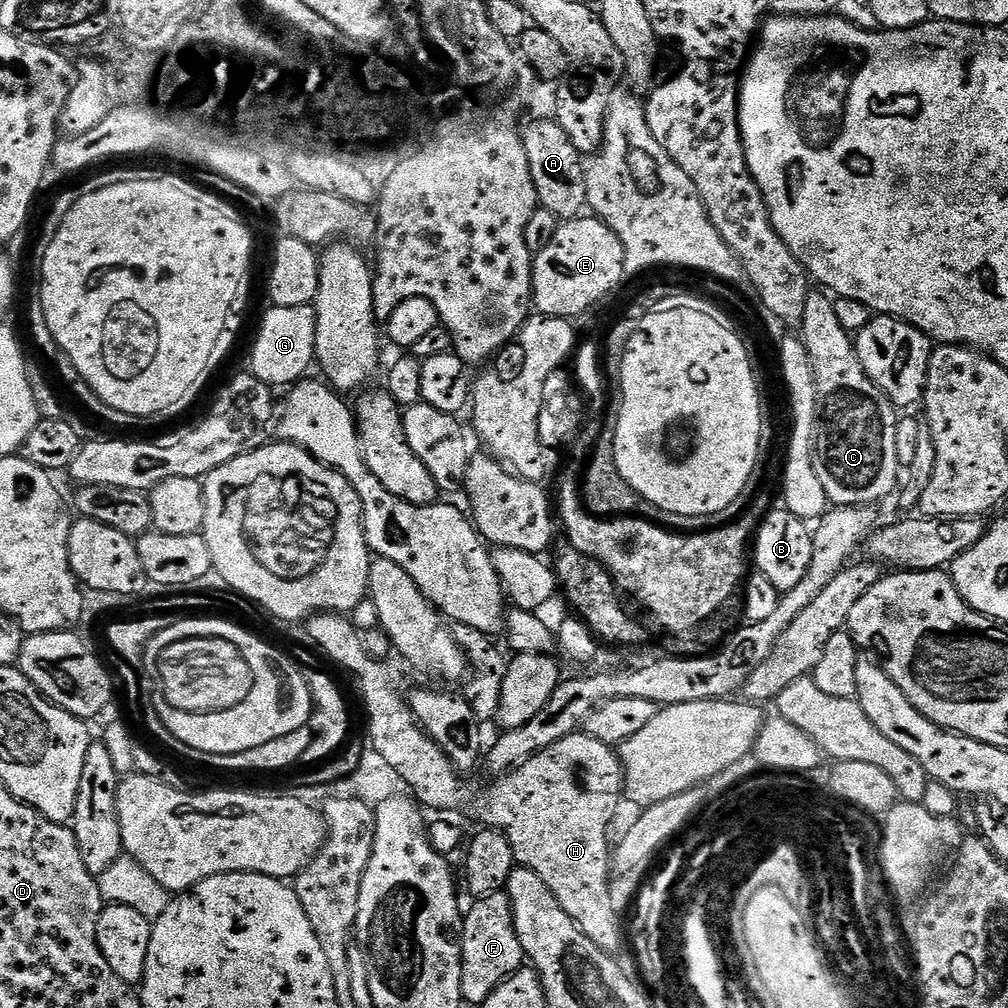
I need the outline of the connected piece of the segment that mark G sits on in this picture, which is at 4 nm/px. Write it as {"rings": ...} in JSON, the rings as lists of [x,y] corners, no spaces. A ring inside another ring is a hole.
{"rings":[[[312,304],[285,308],[272,306],[269,309],[256,332],[256,341],[252,344],[251,375],[269,386],[291,386],[309,375],[308,367],[316,360],[316,309]]]}

